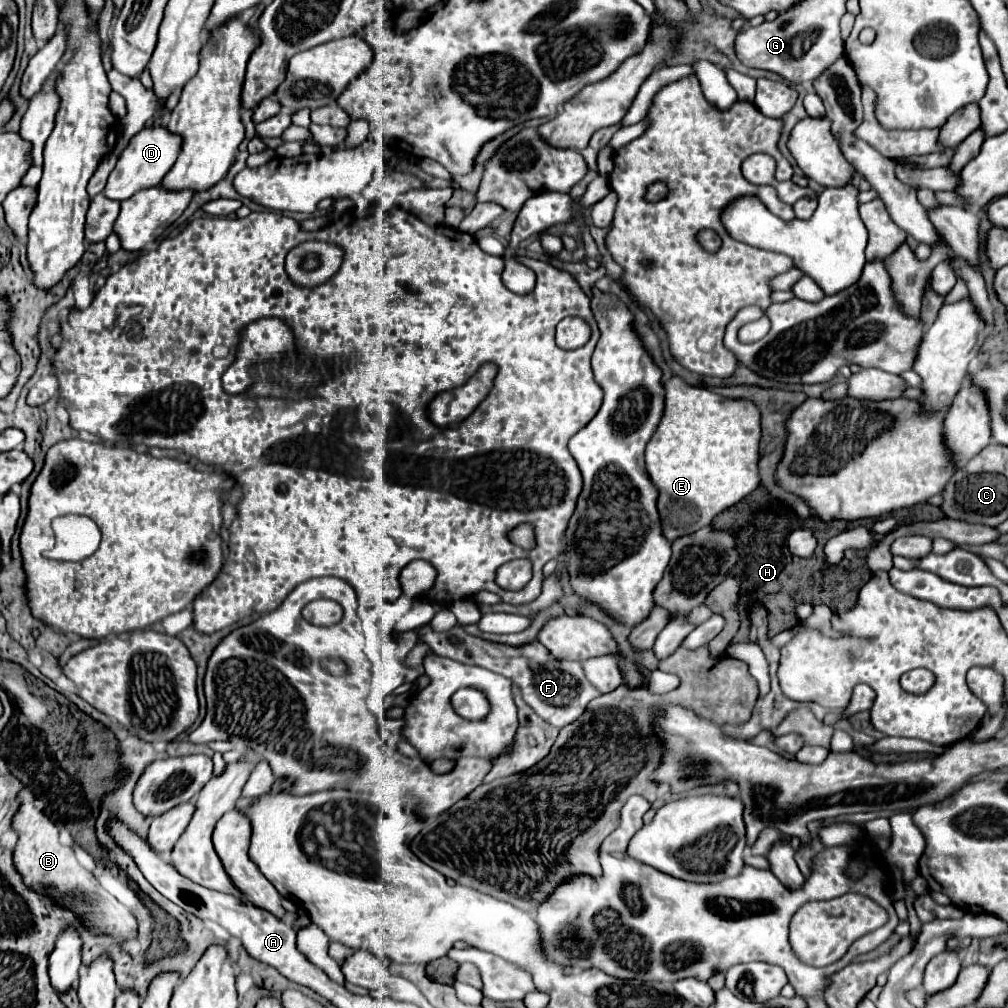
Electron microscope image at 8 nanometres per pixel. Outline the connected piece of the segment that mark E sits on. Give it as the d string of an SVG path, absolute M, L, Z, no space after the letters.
M672 377L664 383L666 387L666 409L658 433L646 447L646 469L654 485L660 489L658 511L662 517L662 529L666 539L674 541L682 535L690 535L712 519L750 495L760 485L758 459L760 459L760 409L750 399L722 397L706 387L688 385L682 377Z

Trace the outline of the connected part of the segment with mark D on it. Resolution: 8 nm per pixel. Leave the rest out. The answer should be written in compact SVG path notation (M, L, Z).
M142 129L142 133L138 133L138 137L130 141L126 153L122 153L122 157L118 159L114 173L110 173L108 177L104 195L114 201L124 201L142 189L156 187L158 181L162 181L162 173L166 173L166 169L174 165L174 157L178 157L178 141L174 141L174 137L166 133L166 129Z

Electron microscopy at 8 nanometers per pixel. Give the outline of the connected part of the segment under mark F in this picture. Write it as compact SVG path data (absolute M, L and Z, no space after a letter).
M424 625L418 631L420 641L424 641L436 655L454 659L458 663L468 663L468 665L478 665L486 667L498 675L508 677L514 681L520 691L522 699L550 725L556 729L562 729L564 725L574 723L586 709L586 705L598 697L598 689L586 681L582 673L582 663L578 661L558 661L550 655L550 651L542 643L528 643L524 647L508 647L500 643L490 643L480 637L472 637L464 631L462 625L454 625L448 631L434 631L428 625Z

